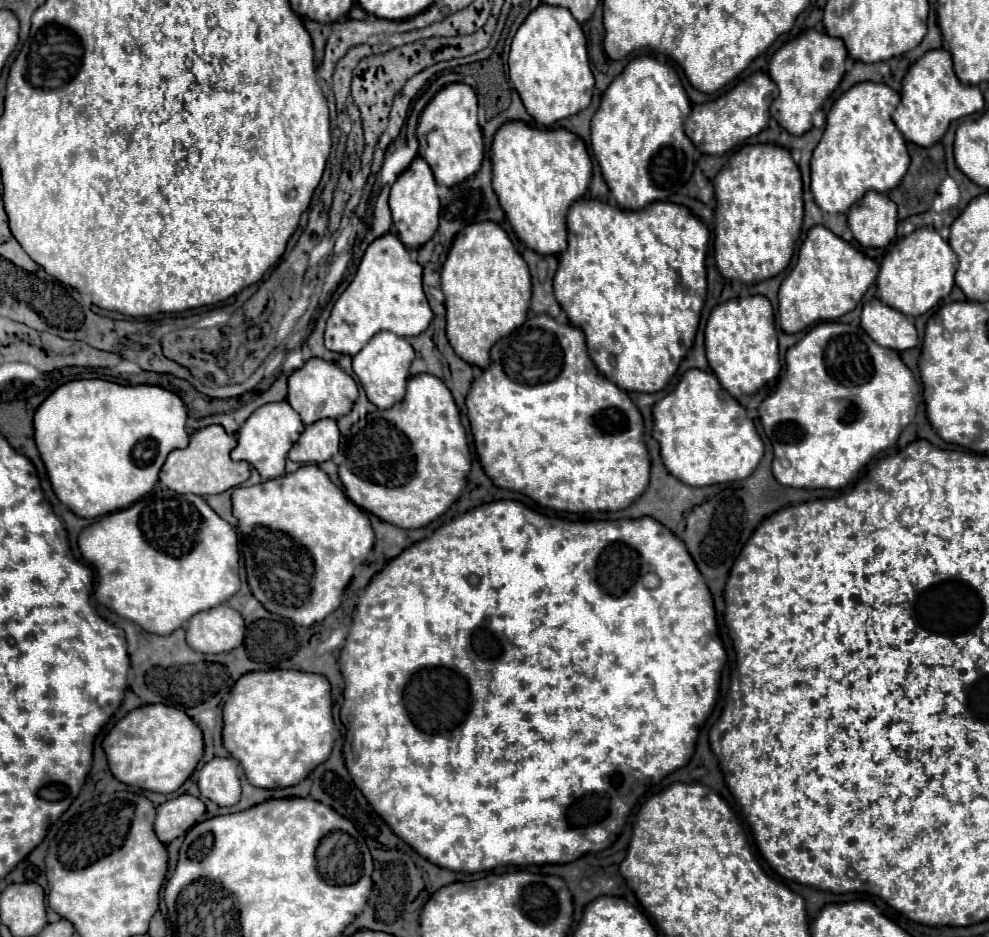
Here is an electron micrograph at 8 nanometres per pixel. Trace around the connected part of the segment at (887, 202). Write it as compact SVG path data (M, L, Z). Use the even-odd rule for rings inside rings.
M867 191L849 211L849 229L863 247L885 247L897 233L897 205L889 195Z

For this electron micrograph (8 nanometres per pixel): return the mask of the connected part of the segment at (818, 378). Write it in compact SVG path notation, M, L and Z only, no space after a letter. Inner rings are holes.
M819 323L815 325L801 341L797 341L793 347L789 347L789 351L785 353L785 375L779 379L776 389L759 405L759 419L763 423L763 429L767 433L767 437L773 443L773 451L775 451L775 459L773 459L773 475L779 483L789 485L789 487L803 487L803 489L841 489L845 487L857 473L861 467L865 467L877 453L881 453L887 447L893 447L901 435L901 431L911 423L911 419L915 417L915 379L913 373L907 369L907 365L901 361L899 353L895 349L885 349L881 345L877 345L873 339L869 339L869 335L855 325L847 325L847 323Z

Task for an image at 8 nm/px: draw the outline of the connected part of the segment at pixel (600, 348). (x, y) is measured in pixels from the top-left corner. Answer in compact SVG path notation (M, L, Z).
M579 199L571 205L571 209L567 213L567 229L569 229L569 247L567 247L565 253L561 253L561 257L559 257L561 263L559 263L557 273L553 277L555 299L565 309L571 325L577 325L577 327L583 329L589 357L591 357L591 361L595 363L595 367L599 369L599 373L603 377L617 383L625 391L641 391L641 393L661 391L669 383L671 375L677 371L685 353L691 349L697 327L699 327L699 317L701 317L701 309L703 309L705 293L707 293L705 253L707 253L707 241L710 237L707 227L685 205L675 205L675 203L669 203L669 201L655 201L647 209L629 211L629 209L611 207L609 203L605 203L601 199Z

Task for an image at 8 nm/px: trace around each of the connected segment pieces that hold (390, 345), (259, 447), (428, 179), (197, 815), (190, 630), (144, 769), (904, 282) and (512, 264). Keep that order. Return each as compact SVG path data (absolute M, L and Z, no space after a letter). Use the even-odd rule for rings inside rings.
M379 331L355 357L353 357L353 371L363 385L367 399L377 405L379 409L389 409L395 403L399 403L405 395L405 383L409 377L409 365L413 361L415 353L407 339L391 333L391 331Z
M287 401L261 405L237 431L237 447L231 451L231 459L251 463L261 473L263 479L275 479L285 473L287 451L299 439L301 431L305 431L305 425L301 423L299 415L289 407Z
M417 157L405 173L399 175L399 179L391 187L389 195L389 207L393 213L393 229L399 233L401 241L409 247L421 247L427 243L433 233L437 231L441 213L439 195L437 195L437 183L433 179L433 171L429 163L425 163L423 157Z
M179 795L157 807L155 833L167 845L173 839L185 835L205 815L205 803L193 795Z
M217 605L213 609L193 615L187 625L187 643L201 653L223 653L243 643L243 617L229 605Z
M163 703L143 705L129 711L109 731L103 739L103 751L111 773L119 781L147 791L173 793L189 779L203 757L203 733L197 723L177 707Z
M929 227L915 229L907 237L897 240L886 252L881 262L881 275L877 275L879 297L885 305L917 317L935 307L941 299L949 297L953 277L957 271L957 255L951 245Z
M493 221L471 223L465 227L453 241L447 261L441 269L441 291L445 293L445 307L447 307L447 339L455 353L471 365L487 367L489 365L489 349L493 343L509 331L521 327L527 319L529 299L531 299L531 275L529 267L523 257L515 251L507 231Z

